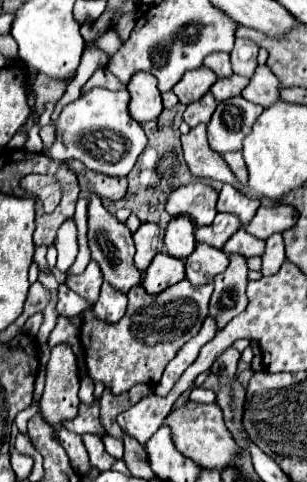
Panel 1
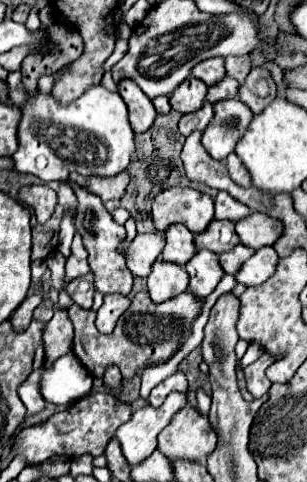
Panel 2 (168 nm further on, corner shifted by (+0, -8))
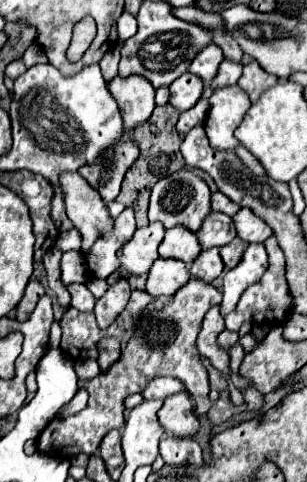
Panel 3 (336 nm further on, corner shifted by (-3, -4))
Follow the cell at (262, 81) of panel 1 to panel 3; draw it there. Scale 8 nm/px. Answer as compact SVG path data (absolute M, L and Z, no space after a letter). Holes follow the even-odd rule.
M252 60L250 64L244 66L244 72L242 72L240 80L238 80L238 86L250 96L252 102L256 102L256 100L260 98L260 94L262 94L264 90L268 90L268 88L270 88L272 84L276 84L276 82L278 82L276 76L264 72L264 70L260 68L260 64L256 64L256 62Z

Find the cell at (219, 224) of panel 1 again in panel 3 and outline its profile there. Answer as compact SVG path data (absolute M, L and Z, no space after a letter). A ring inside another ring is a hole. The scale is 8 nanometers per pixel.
M210 212L210 216L206 216L202 228L196 232L198 242L202 246L202 250L208 248L220 248L226 246L228 242L232 242L236 238L236 230L232 224L232 218L222 214L222 212Z

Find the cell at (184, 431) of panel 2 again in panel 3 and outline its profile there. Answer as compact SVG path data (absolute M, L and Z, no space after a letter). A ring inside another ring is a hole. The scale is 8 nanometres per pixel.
M188 392L172 394L164 400L162 408L158 410L158 420L164 426L166 434L170 436L194 436L198 430L198 418L192 410L192 402Z

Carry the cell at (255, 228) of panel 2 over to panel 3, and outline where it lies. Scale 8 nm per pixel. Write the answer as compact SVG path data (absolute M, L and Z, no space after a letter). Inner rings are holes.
M240 208L232 222L236 226L238 238L244 242L264 242L268 236L272 236L272 228L268 228L268 224L248 208Z

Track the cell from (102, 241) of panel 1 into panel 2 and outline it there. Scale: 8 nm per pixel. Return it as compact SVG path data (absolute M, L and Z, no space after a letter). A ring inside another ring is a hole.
M73 184L73 190L75 190L75 196L79 200L79 208L77 208L77 214L75 214L75 228L83 236L85 250L89 252L89 266L95 274L97 292L101 292L101 294L117 292L117 294L127 296L133 288L133 274L125 264L125 254L117 250L119 244L125 240L125 228L117 226L113 222L111 214L107 212L103 202L95 194L79 188L77 184Z

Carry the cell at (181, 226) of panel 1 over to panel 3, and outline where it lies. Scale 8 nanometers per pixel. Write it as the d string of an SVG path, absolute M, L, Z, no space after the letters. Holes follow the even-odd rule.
M172 228L166 230L164 240L158 246L158 252L162 258L174 258L174 260L182 260L184 264L190 264L194 260L196 254L200 254L200 244L196 240L194 232L186 232L186 228Z

